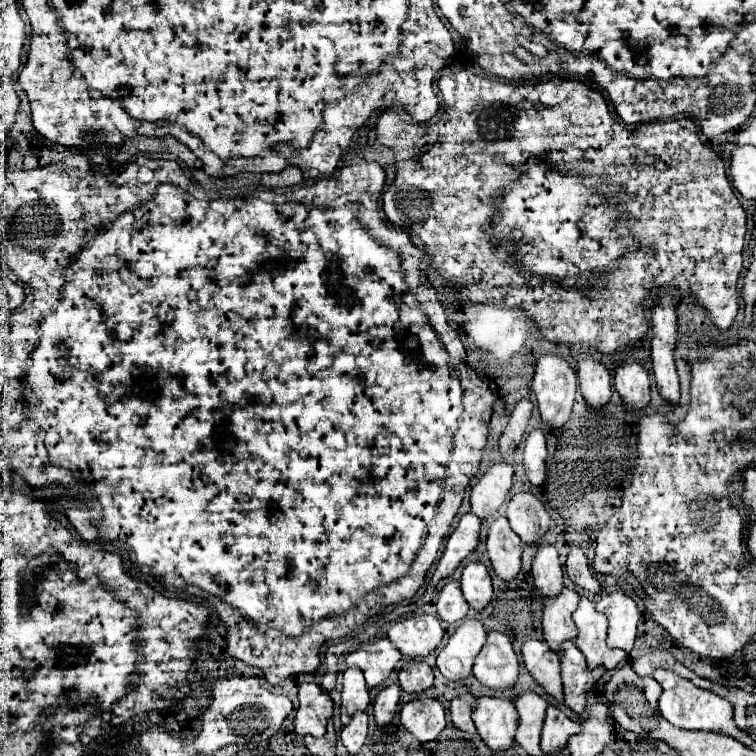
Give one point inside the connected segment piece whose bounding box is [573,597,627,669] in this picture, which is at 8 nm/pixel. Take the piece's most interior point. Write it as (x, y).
(592, 625)

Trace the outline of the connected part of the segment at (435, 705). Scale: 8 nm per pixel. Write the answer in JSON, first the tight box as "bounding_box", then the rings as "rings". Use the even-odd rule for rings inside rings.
{"bounding_box":[401,699,445,743],"rings":[[[415,699],[403,705],[401,725],[421,743],[435,741],[437,735],[445,729],[445,709],[435,699]]]}

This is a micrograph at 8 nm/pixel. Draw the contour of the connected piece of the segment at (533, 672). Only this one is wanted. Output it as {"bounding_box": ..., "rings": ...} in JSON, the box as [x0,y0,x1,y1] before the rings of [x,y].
{"bounding_box":[523,637,563,703],"rings":[[[523,637],[523,661],[529,675],[551,695],[555,701],[563,703],[563,681],[561,681],[561,667],[559,655],[553,653],[547,643],[541,643],[531,637]]]}

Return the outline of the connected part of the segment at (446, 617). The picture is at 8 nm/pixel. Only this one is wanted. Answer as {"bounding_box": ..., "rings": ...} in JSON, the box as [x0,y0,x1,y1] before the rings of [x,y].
{"bounding_box":[437,581,469,625],"rings":[[[451,581],[441,589],[439,599],[437,599],[437,613],[449,625],[459,623],[467,617],[469,605],[463,599],[463,593],[461,593],[461,587],[457,581]]]}

